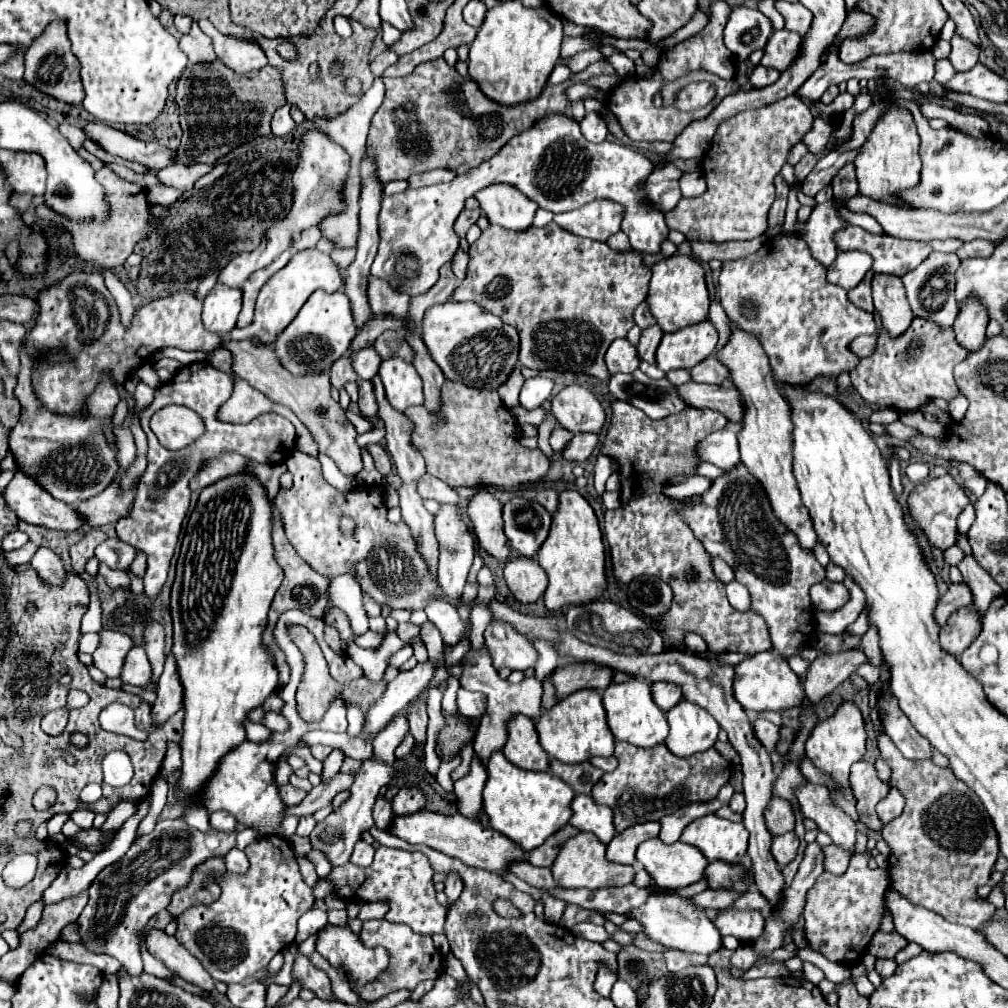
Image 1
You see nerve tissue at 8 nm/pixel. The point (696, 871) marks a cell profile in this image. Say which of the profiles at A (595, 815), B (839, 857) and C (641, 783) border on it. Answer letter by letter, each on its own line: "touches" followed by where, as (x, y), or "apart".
A: apart
B: apart
C: apart

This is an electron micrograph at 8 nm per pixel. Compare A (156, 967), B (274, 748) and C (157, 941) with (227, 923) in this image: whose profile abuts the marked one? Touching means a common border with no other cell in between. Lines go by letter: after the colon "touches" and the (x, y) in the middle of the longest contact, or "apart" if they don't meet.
A: apart
B: touches (269, 834)
C: touches (196, 958)

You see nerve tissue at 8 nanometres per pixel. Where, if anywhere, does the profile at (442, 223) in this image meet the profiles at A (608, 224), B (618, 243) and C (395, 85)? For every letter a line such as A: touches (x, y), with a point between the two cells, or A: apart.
A: touches (598, 199)
B: touches (627, 238)
C: touches (508, 141)

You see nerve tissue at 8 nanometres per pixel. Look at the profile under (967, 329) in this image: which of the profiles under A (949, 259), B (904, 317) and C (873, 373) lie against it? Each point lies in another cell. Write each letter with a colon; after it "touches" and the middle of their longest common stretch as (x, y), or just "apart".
A: touches (956, 316)
B: apart
C: touches (957, 342)

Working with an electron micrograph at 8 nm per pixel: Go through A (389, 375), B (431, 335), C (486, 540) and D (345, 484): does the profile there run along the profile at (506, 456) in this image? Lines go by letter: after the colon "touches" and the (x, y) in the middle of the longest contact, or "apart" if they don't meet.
A: touches (413, 406)
B: touches (470, 386)
C: touches (480, 483)
D: apart

